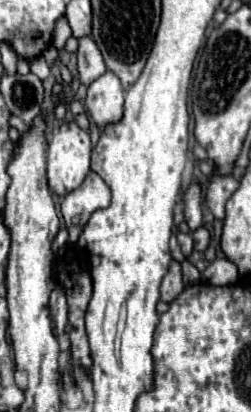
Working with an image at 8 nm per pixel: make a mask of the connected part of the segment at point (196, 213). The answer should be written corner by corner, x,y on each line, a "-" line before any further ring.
192,182
184,192
184,218
190,230
202,226
202,188
198,182

